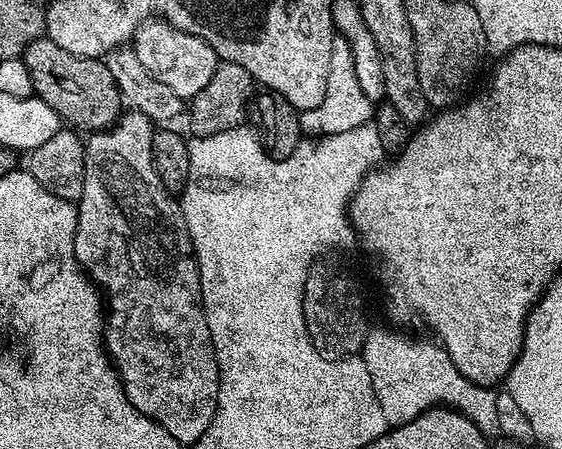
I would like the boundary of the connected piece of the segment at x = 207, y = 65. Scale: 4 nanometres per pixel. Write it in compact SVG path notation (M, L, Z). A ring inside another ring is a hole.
M149 20L141 25L134 35L134 53L138 60L142 60L142 68L146 68L154 80L162 80L166 88L178 92L178 96L186 100L210 84L210 76L214 76L218 65L216 53L210 44L163 20Z

